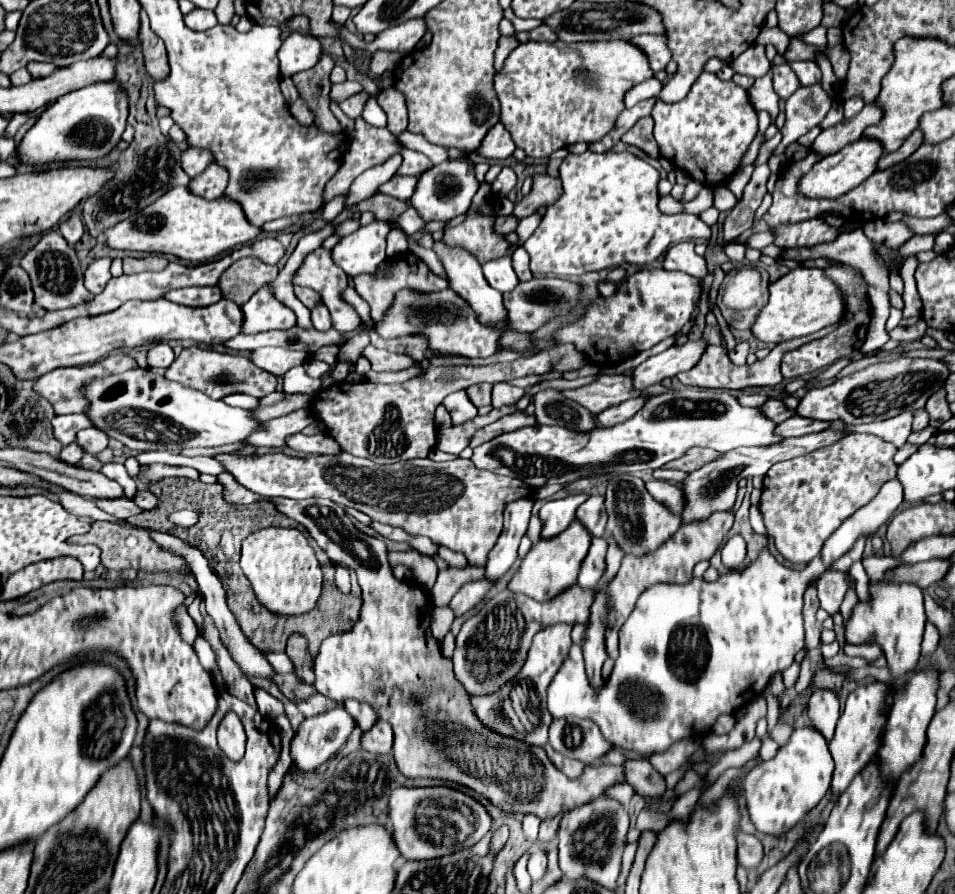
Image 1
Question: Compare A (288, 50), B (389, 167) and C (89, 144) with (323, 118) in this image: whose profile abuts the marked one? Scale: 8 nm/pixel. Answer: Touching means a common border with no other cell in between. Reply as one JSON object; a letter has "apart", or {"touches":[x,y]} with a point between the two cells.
{"A":{"touches":[308,68]},"B":"apart","C":"apart"}

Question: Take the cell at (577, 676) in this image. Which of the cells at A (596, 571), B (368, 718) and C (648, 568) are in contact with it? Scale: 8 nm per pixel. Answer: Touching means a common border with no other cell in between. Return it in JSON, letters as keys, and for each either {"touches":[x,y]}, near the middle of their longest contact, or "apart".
{"A":"apart","B":"apart","C":{"touches":[635,605]}}

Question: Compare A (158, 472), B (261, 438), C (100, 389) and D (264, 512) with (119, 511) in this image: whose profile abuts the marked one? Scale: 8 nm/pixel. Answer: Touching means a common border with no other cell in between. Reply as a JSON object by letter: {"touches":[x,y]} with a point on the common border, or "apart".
{"A":"apart","B":"apart","C":"apart","D":{"touches":[134,514]}}

